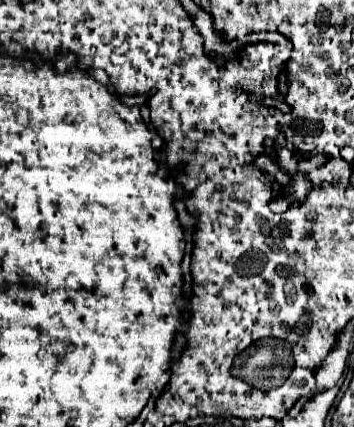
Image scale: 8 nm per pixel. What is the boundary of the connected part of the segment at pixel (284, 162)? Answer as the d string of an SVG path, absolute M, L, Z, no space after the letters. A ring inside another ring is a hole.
M280 149L280 157L278 157L278 163L280 163L280 167L284 167L286 171L290 171L290 173L294 173L296 171L296 157L294 157L294 153L292 151L288 151L288 149Z

